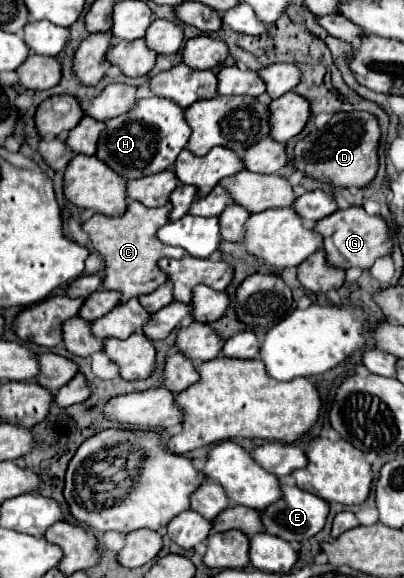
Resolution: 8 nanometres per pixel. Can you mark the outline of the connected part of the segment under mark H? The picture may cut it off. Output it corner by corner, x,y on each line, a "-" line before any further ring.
151,96
139,100
133,112
107,120
107,128
101,134
95,156
127,180
143,178
149,174
169,170
175,164
179,152
187,146
189,136
191,128
185,122
183,108
179,104
173,104
173,100

